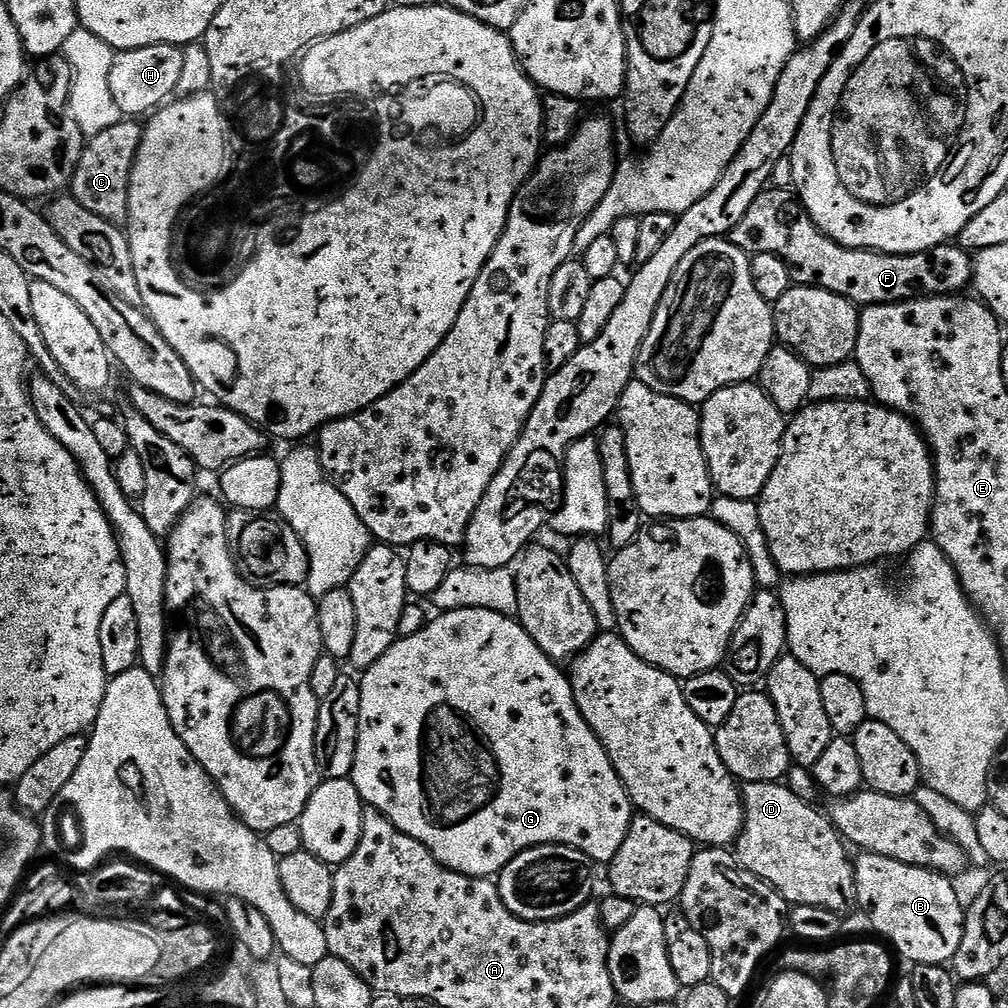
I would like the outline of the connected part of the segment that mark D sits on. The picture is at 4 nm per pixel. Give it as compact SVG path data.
M784 782L743 785L744 830L734 845L734 855L741 868L765 880L789 905L822 906L832 912L847 913L847 908L856 904L856 870L850 856L848 860L846 841L825 813L823 816L818 809L811 808L786 785Z

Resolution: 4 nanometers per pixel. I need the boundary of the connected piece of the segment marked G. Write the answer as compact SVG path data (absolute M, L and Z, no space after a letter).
M456 609L453 612L441 611L435 618L429 619L422 630L418 630L418 634L413 636L400 636L390 646L390 650L386 650L386 654L382 654L382 658L378 658L378 662L374 662L374 666L370 666L359 677L360 686L360 737L358 738L358 746L354 754L354 766L352 767L351 782L358 790L358 794L363 798L365 805L370 808L376 808L386 817L395 828L402 830L402 834L406 834L410 838L414 838L418 842L422 842L422 846L426 846L426 850L430 850L430 854L434 854L434 858L444 868L454 870L463 876L479 876L481 878L492 878L501 872L514 857L522 854L528 848L533 848L539 844L561 844L562 846L570 846L574 850L578 850L582 854L586 854L597 865L607 866L612 863L614 854L618 854L618 850L622 850L622 842L626 842L626 834L632 825L634 809L632 800L628 796L628 791L624 789L624 783L621 782L620 776L614 770L614 766L608 757L608 751L602 746L600 739L594 734L594 730L590 730L590 726L586 722L586 718L582 718L582 714L576 705L576 699L572 693L572 681L567 675L560 673L561 665L557 661L551 660L540 647L534 642L534 638L527 630L520 625L519 619L513 618L511 615L495 613L494 610L484 609Z

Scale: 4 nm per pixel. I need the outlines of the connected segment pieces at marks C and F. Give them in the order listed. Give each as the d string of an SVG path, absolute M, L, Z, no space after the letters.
M122 118L110 130L91 137L84 145L84 153L72 175L70 195L86 210L106 218L112 224L121 226L128 223L128 191L130 174L142 142L143 127L135 119Z
M769 187L758 198L754 198L754 206L748 213L748 219L742 221L730 233L734 246L749 254L778 254L792 267L797 285L809 288L825 288L828 292L838 294L857 306L870 304L897 304L907 300L919 300L922 296L955 296L965 291L964 287L974 280L974 260L969 249L961 248L959 243L949 242L934 246L928 252L918 254L886 254L885 252L867 252L854 250L834 242L822 232L812 220L804 203L795 191L784 188Z

